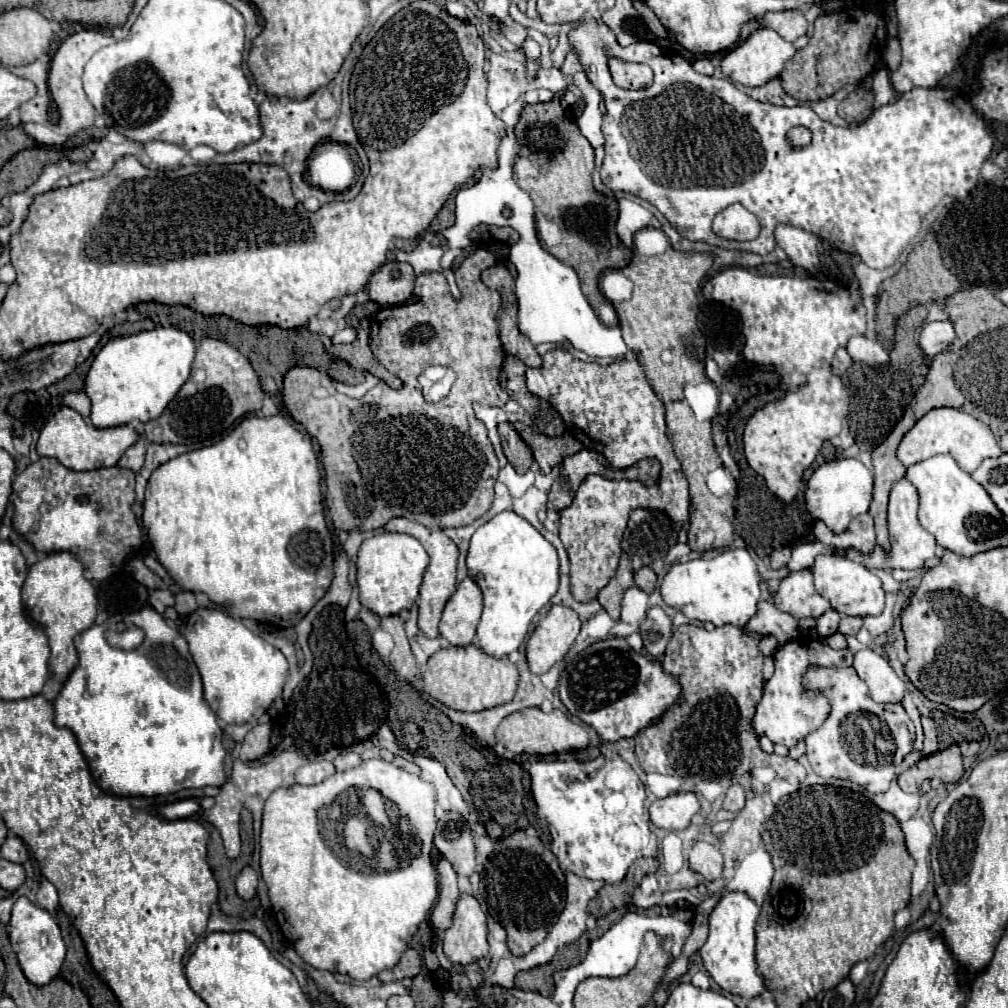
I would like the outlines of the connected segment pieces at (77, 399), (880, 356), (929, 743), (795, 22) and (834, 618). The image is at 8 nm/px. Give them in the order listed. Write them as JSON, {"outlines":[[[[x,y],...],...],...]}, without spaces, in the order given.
{"outlines":[[[[68,392],[62,398],[64,406],[70,406],[72,410],[76,410],[86,422],[90,422],[90,398],[86,392]]],[[[852,336],[846,350],[856,362],[864,362],[870,366],[888,364],[888,352],[876,340],[870,340],[866,336]]],[[[922,718],[922,726],[924,726],[924,756],[930,756],[934,752],[938,752],[938,734],[934,728],[932,718]]],[[[784,10],[784,12],[766,12],[762,24],[776,30],[788,42],[794,42],[802,34],[806,34],[806,18],[800,10]]],[[[828,610],[824,612],[818,620],[816,620],[816,632],[820,638],[826,638],[830,634],[834,634],[838,630],[838,622],[840,622],[840,614],[836,610]]]]}

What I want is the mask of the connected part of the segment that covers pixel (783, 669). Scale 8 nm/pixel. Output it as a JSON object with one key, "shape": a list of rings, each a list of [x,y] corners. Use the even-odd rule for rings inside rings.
{"shape":[[[808,636],[808,638],[794,638],[780,646],[774,654],[774,674],[772,678],[764,684],[764,696],[756,706],[756,714],[752,718],[752,728],[754,734],[768,736],[774,744],[784,744],[792,748],[798,740],[806,738],[814,728],[826,720],[830,712],[830,704],[824,696],[806,696],[802,688],[802,674],[808,668],[808,664],[820,664],[828,668],[842,668],[842,666],[852,666],[852,652],[850,650],[832,650],[830,646],[822,644],[818,638]]]}

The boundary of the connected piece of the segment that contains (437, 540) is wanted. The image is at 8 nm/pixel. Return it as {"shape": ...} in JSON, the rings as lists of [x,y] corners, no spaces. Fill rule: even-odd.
{"shape":[[[394,518],[384,526],[388,532],[402,532],[402,534],[410,534],[414,536],[428,552],[430,556],[430,564],[424,572],[424,582],[420,586],[420,598],[418,598],[418,626],[420,630],[428,636],[428,638],[438,638],[438,624],[440,624],[440,616],[442,610],[448,602],[448,598],[454,594],[456,590],[456,566],[458,566],[458,546],[442,532],[442,530],[430,530],[422,524],[416,524],[412,520],[406,518]]]}

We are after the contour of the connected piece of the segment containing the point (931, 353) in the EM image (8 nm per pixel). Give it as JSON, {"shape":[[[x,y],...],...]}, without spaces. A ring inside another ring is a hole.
{"shape":[[[928,322],[928,324],[924,324],[920,338],[918,338],[918,346],[922,352],[924,364],[930,366],[934,356],[940,354],[952,340],[954,340],[954,328],[950,322]]]}

